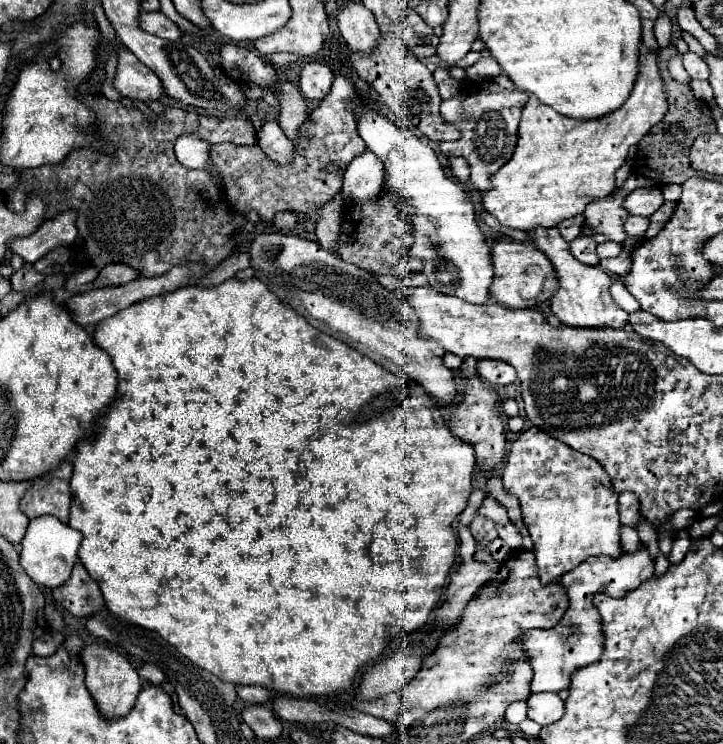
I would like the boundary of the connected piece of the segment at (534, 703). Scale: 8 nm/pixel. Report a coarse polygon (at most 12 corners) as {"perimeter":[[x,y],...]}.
{"perimeter":[[529,695],[527,717],[541,727],[565,713],[561,697]]}

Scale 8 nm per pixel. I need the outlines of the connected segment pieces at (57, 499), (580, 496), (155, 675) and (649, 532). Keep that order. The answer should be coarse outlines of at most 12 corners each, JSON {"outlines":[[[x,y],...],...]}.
{"outlines":[[[73,465],[33,481],[19,501],[29,519],[55,515],[67,523]],[[529,427],[503,485],[541,583],[619,557],[611,477]],[[151,663],[137,669],[139,677],[159,685],[165,673]],[[645,519],[639,523],[641,543],[647,547],[651,559],[659,555],[657,531]]]}

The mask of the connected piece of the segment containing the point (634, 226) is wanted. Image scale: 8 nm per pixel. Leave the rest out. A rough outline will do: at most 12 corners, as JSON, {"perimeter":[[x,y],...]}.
{"perimeter":[[635,217],[623,225],[625,233],[633,239],[645,237],[649,219]]}

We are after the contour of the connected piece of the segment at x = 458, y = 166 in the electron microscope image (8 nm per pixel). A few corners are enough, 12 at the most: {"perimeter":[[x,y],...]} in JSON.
{"perimeter":[[449,157],[453,175],[467,183],[470,168],[463,159]]}

